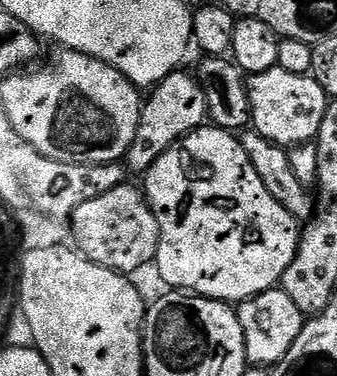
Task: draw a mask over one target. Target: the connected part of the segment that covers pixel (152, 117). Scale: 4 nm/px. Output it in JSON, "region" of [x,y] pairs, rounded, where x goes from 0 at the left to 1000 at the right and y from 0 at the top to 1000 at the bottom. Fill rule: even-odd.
{"region":[[[531,186],[499,197],[478,223],[442,247],[439,263],[424,274],[415,324],[404,346],[404,367],[377,399],[368,436],[389,460],[427,463],[528,372],[540,372],[561,351],[602,338],[617,319],[617,279],[605,239],[588,226],[585,199]]]}

